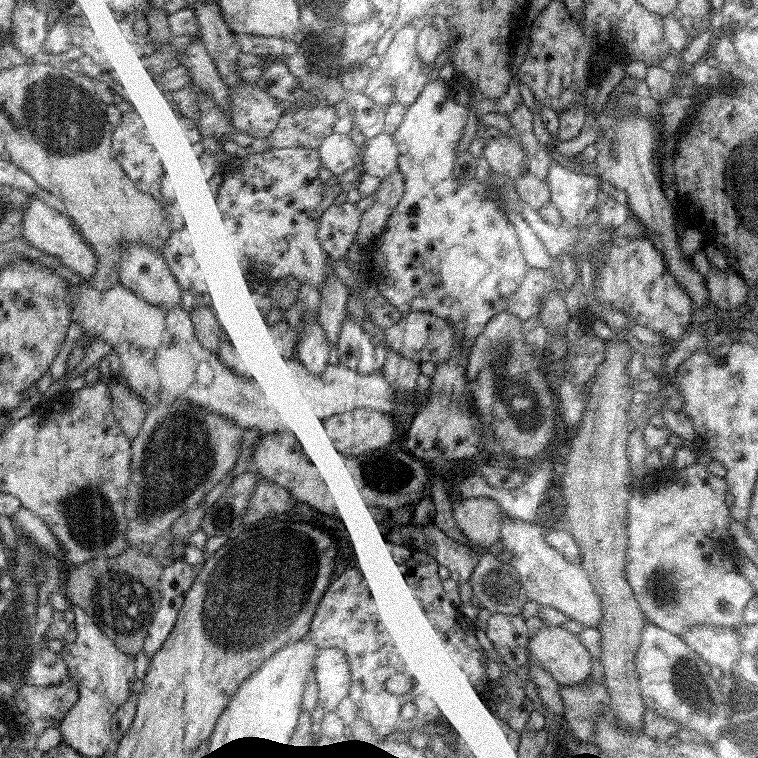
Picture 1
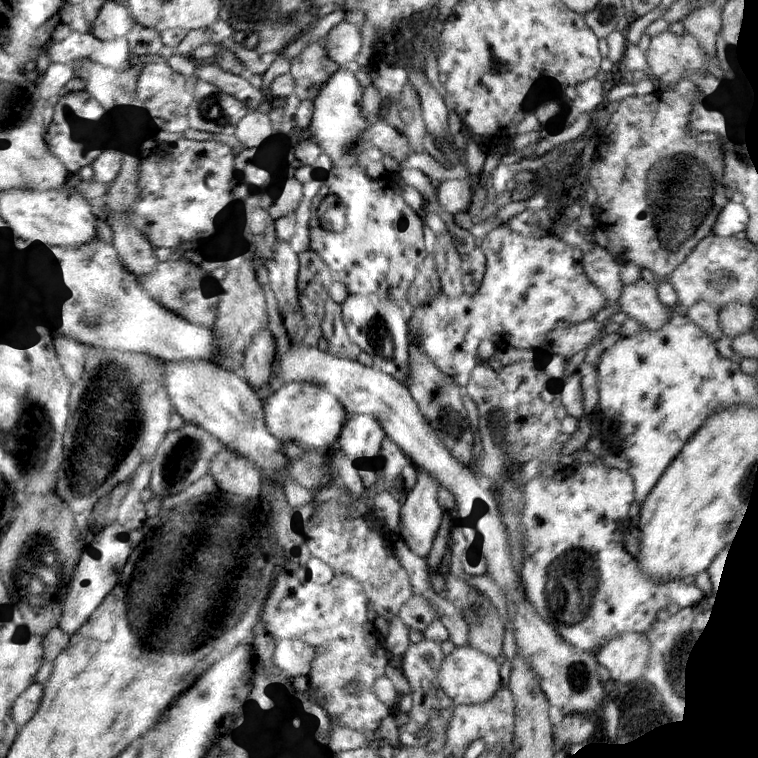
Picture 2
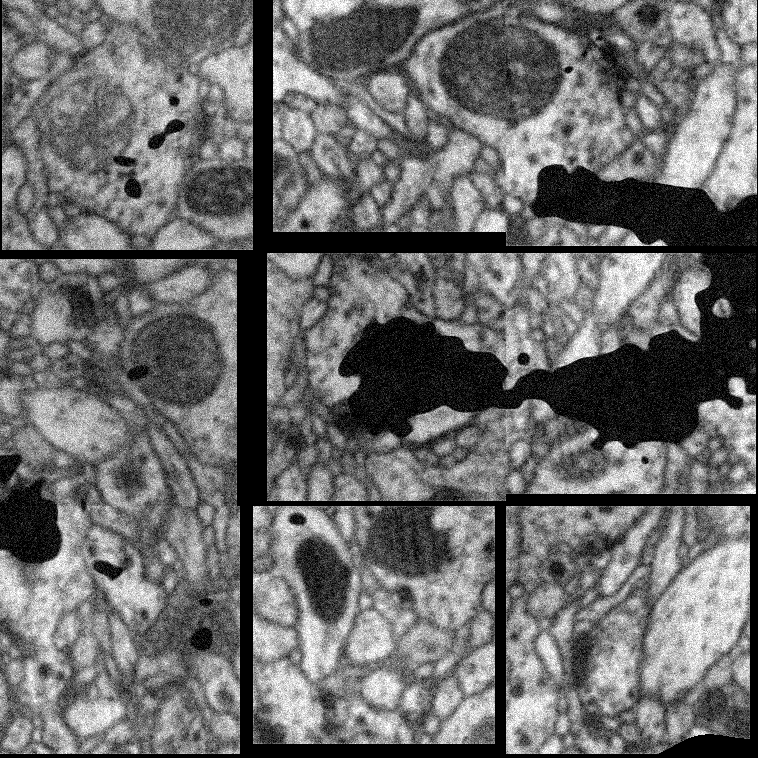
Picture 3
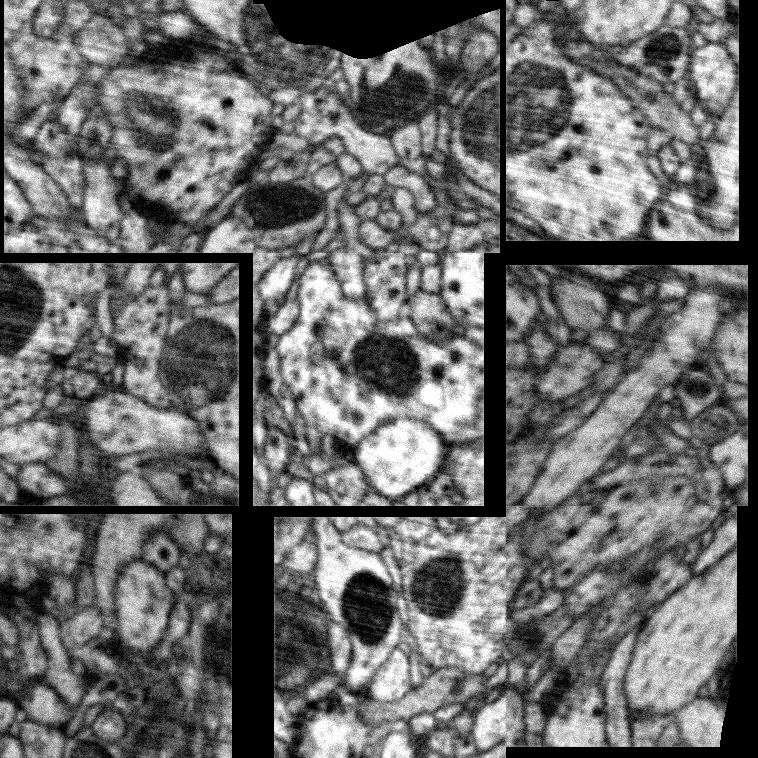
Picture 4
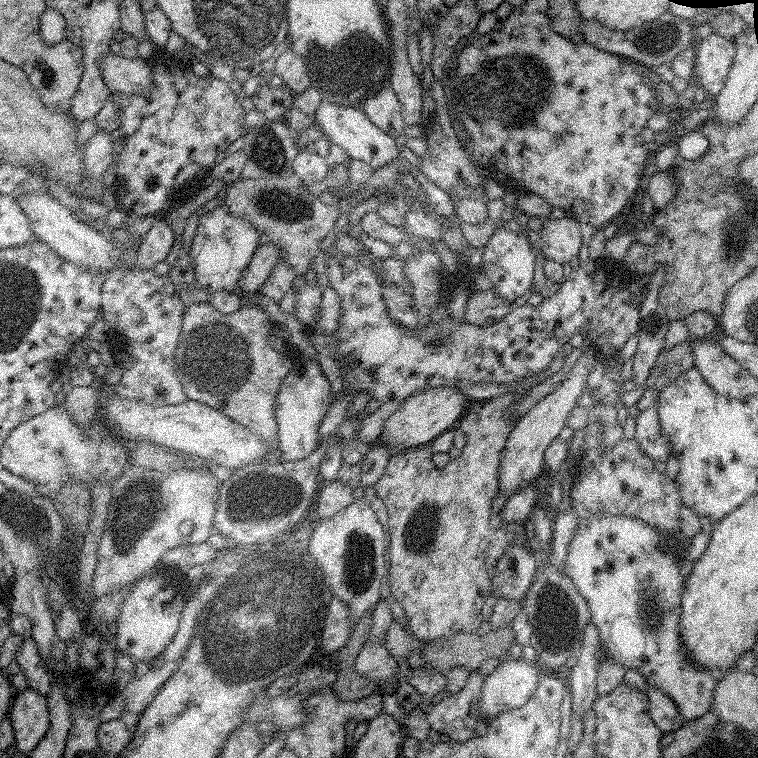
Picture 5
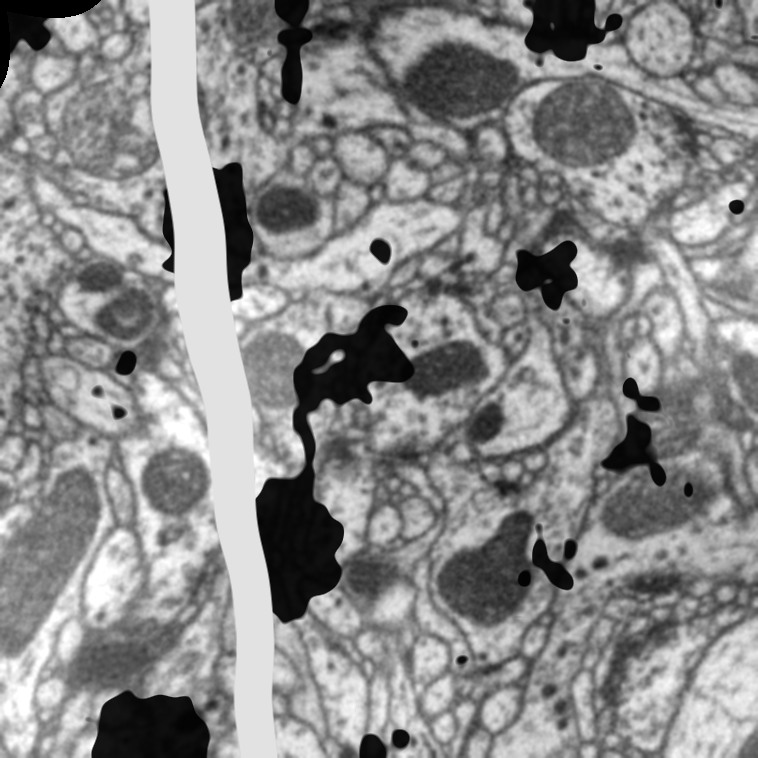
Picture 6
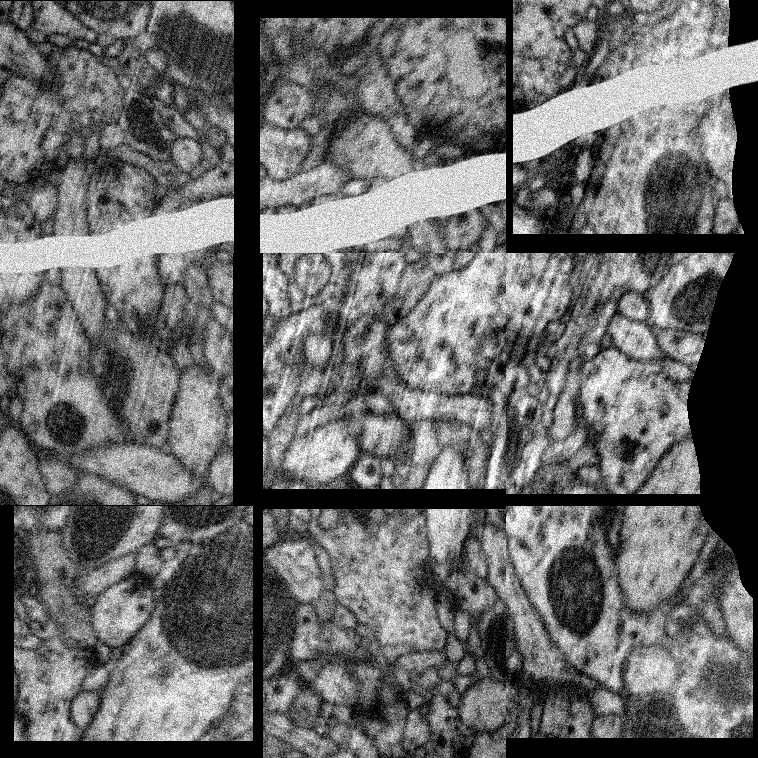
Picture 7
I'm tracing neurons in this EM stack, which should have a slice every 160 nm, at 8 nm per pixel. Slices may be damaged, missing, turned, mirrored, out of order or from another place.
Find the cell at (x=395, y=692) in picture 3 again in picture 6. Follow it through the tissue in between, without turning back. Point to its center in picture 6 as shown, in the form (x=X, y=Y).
(x=438, y=697)

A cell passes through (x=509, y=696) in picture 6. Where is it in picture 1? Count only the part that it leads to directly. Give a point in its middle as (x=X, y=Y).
(x=558, y=650)

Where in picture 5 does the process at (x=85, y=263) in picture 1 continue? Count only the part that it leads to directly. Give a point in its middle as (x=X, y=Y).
(x=6, y=223)

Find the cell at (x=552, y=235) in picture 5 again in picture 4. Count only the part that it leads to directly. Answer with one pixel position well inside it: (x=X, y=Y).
(x=580, y=303)

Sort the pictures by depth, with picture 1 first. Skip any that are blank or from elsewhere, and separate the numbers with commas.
1, 2, 7, 5, 4, 3, 6

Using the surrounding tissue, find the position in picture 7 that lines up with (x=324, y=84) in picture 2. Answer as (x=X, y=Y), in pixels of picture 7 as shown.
(x=270, y=141)

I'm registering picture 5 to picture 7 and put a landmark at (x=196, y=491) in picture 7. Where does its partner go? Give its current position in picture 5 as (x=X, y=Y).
(x=294, y=465)

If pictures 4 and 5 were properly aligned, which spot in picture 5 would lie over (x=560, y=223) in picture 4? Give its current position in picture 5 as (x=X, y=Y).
(x=570, y=203)

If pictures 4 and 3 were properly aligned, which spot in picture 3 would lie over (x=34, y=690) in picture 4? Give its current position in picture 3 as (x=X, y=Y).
(x=45, y=699)

